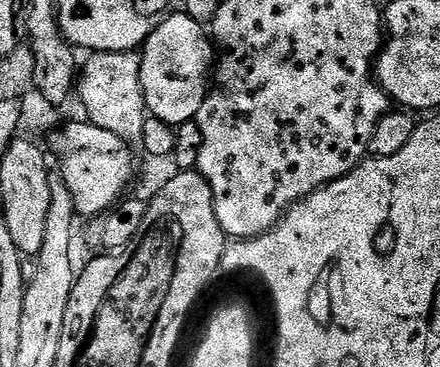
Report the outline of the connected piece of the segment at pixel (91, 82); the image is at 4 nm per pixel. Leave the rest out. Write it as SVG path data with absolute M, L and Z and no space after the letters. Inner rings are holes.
M134 51L92 52L82 66L77 95L87 113L86 120L114 133L130 145L140 144L149 112L140 83L141 56Z

